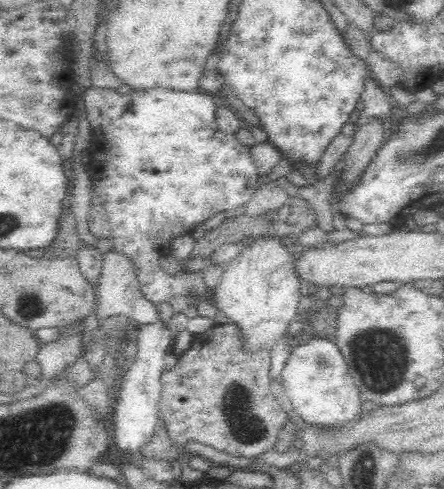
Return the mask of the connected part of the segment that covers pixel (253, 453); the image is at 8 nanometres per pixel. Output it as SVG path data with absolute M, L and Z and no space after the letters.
M236 323L214 324L198 335L194 335L192 347L178 360L178 366L172 372L162 374L161 395L158 408L159 417L168 425L168 436L178 445L188 439L202 442L232 456L244 456L248 459L260 457L274 451L282 430L288 424L284 410L278 408L270 392L270 368L272 352L269 344L250 346L242 327Z

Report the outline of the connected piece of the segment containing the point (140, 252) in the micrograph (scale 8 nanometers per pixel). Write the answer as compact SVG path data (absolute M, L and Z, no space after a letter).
M89 87L84 92L87 118L93 130L88 148L92 156L90 180L99 192L110 225L110 237L114 250L130 263L140 289L152 302L166 302L171 296L186 294L190 289L206 293L202 274L190 273L180 279L172 279L162 269L160 258L171 252L175 238L192 233L196 225L204 224L220 214L245 207L257 191L257 164L252 151L232 133L225 133L217 123L220 107L216 92L204 89L194 92L152 88L138 94L114 94L111 88Z

